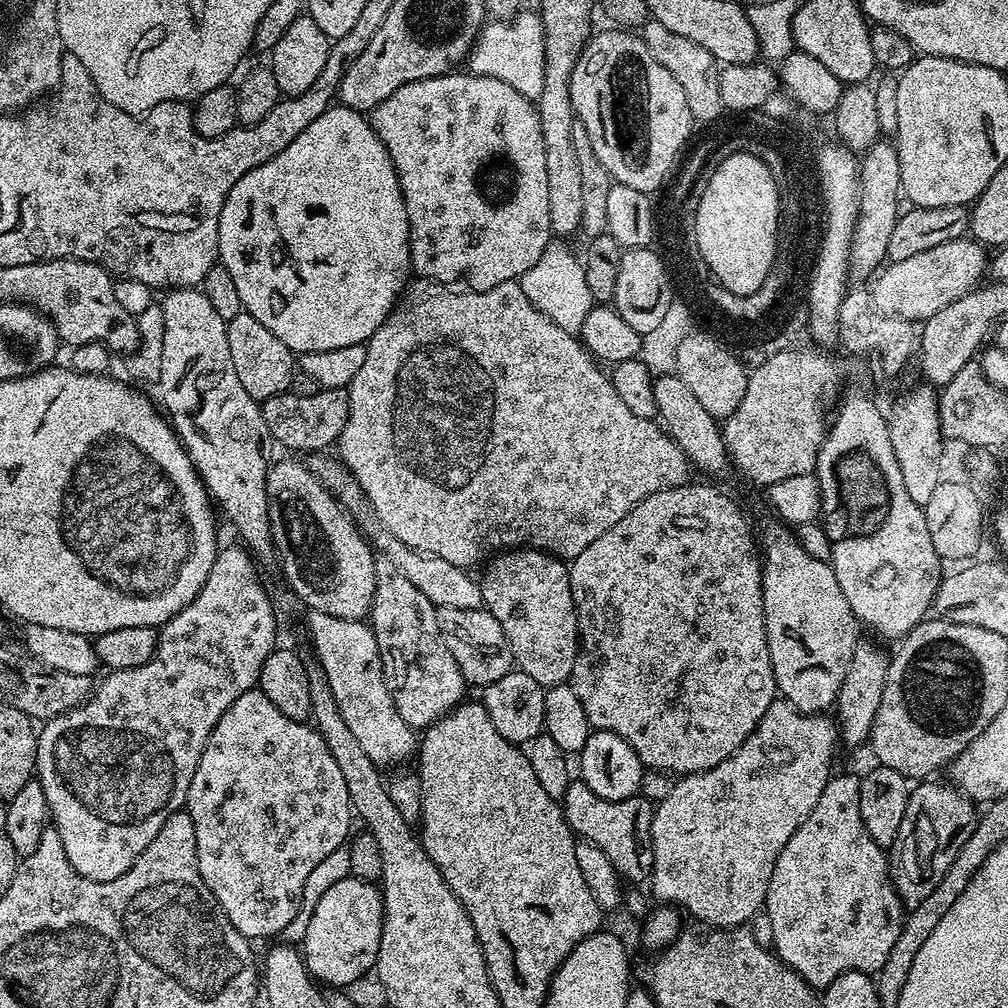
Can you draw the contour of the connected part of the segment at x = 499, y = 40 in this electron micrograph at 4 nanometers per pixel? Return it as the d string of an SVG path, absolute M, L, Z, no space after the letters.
M522 10L510 20L496 18L485 23L467 53L466 68L474 76L498 78L528 100L539 101L544 82L544 27L539 15Z

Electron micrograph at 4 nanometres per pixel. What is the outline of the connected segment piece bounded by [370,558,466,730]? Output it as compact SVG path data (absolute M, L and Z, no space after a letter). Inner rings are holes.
M387 558L377 559L374 566L374 598L370 613L370 627L380 647L380 657L384 667L386 686L394 698L394 706L398 714L414 730L423 730L435 720L440 720L451 708L457 708L465 699L466 681L462 670L458 670L458 662L454 662L454 654L450 654L446 642L442 642L442 634L438 630L437 607L433 605L417 586L394 566Z

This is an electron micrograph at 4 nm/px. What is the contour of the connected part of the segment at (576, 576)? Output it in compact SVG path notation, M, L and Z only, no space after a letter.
M689 482L679 484L673 488L663 488L662 490L658 490L658 494L650 494L650 498L642 498L642 502L635 504L630 510L630 514L626 514L626 518L622 518L622 522L614 522L614 526L610 526L610 530L606 530L606 534L602 534L602 538L594 538L594 542L590 542L590 546L586 546L586 550L582 550L582 554L578 554L570 561L568 564L568 573L570 574L570 590L572 591L574 606L576 607L581 642L580 650L576 653L576 661L574 662L574 670L572 671L570 683L574 694L578 694L578 699L582 701L582 710L586 710L586 718L593 729L601 732L617 732L631 746L634 754L638 754L638 758L644 764L645 769L675 774L677 777L692 776L696 772L705 772L714 766L718 766L718 762L729 760L738 750L738 746L742 746L742 742L746 742L749 734L756 729L758 722L762 722L766 710L770 710L770 706L778 699L774 666L770 662L770 650L766 642L764 605L760 602L762 560L758 555L758 540L752 537L752 524L748 521L747 514L726 493L719 492L718 489L711 488L708 484Z

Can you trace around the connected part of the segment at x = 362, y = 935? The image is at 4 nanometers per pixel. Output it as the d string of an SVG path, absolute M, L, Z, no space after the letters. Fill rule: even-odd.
M351 874L342 878L342 882L334 882L303 925L302 955L309 972L324 986L346 986L342 984L352 984L367 972L369 975L378 958L383 921L384 898L375 883Z

